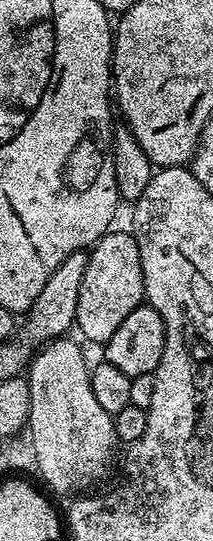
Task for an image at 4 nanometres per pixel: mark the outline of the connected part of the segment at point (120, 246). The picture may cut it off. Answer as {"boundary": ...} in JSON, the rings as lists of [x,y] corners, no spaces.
{"boundary":[[[113,229],[91,247],[82,288],[78,292],[75,325],[92,342],[107,344],[110,336],[118,332],[118,324],[145,301],[142,264],[138,244],[131,233]]]}

